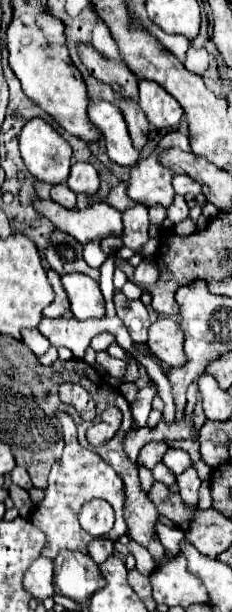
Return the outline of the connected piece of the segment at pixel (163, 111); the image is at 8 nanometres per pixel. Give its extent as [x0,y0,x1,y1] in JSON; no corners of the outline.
[140,79,184,129]

